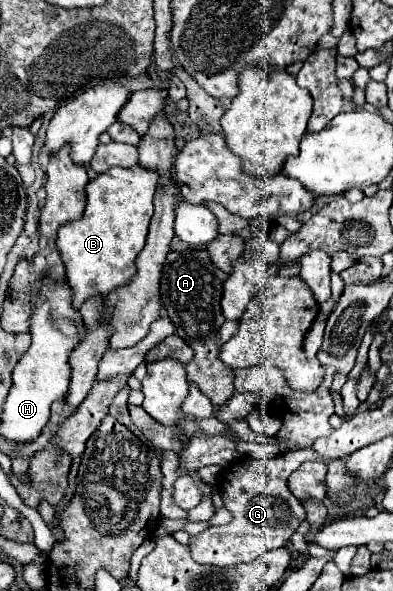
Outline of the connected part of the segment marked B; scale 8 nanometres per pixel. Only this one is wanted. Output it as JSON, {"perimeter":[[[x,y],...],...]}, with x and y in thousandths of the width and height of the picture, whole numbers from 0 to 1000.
{"perimeter":[[[290,281],[249,294],[219,315],[219,352],[204,372],[183,372],[148,389],[148,423],[168,450],[168,470],[188,487],[188,514],[209,518],[229,501],[280,497],[321,484],[351,460],[346,433],[372,416],[377,379],[392,362],[392,321],[402,294],[361,281]]]}

